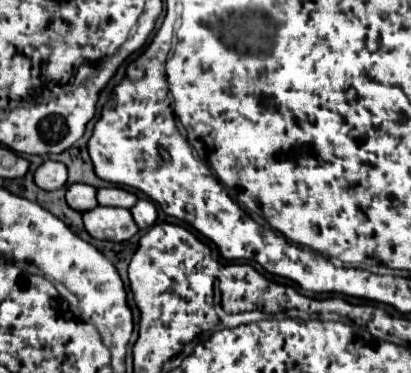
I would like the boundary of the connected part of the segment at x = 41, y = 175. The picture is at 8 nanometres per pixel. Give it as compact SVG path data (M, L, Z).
M45 161L35 171L35 183L45 191L61 189L65 185L65 181L67 181L67 167L59 161Z

